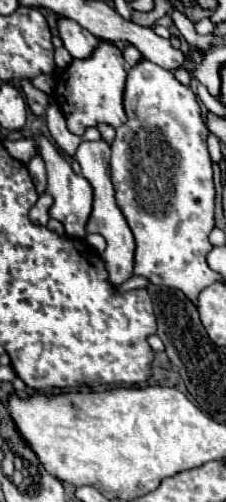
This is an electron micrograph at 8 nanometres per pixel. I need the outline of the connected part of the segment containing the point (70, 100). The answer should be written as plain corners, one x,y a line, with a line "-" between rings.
102,42
96,52
86,60
72,60
72,64
58,76
58,84
54,90
54,100
64,112
66,128
82,136
86,128
94,128
98,124
108,124
118,128
126,120
124,112
124,82
126,82
126,64
120,56
120,50
110,44

